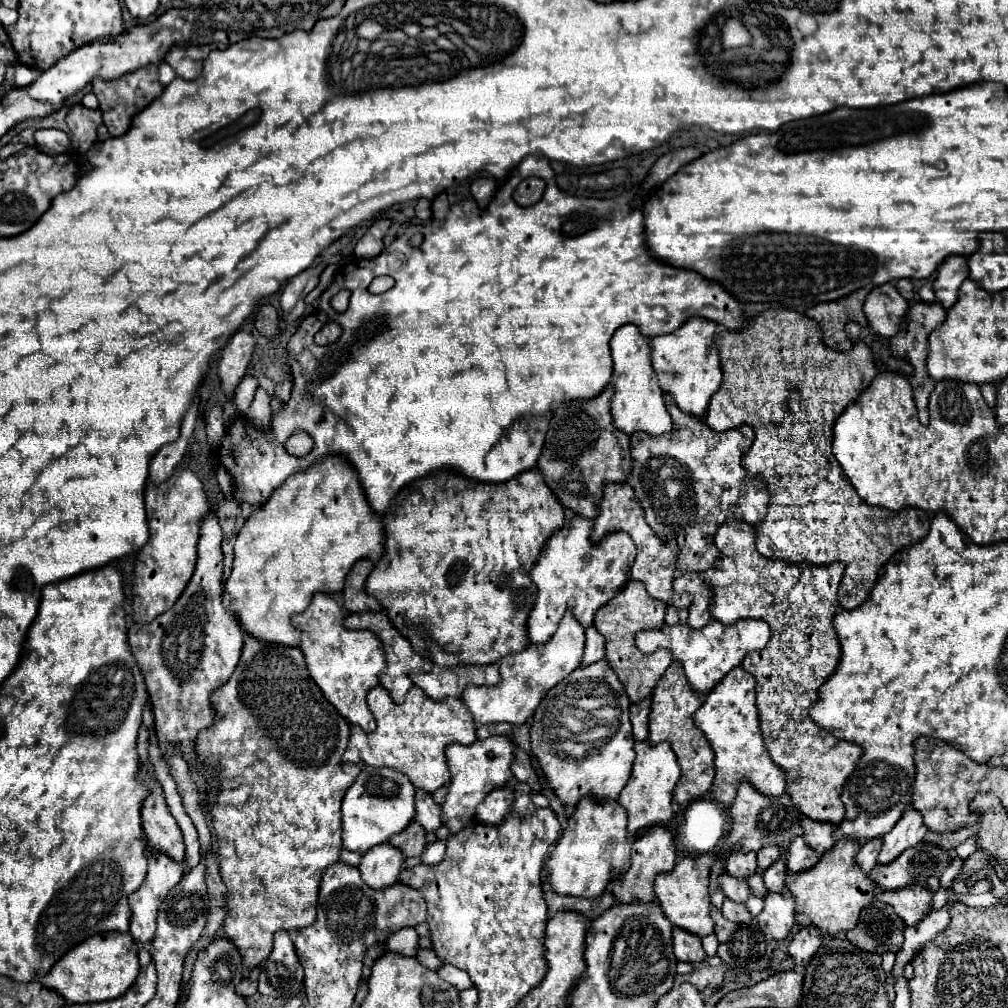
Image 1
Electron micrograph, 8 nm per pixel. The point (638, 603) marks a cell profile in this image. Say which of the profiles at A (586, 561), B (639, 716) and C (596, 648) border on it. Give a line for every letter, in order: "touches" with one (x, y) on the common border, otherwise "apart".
A: touches (607, 601)
B: touches (641, 700)
C: touches (603, 637)

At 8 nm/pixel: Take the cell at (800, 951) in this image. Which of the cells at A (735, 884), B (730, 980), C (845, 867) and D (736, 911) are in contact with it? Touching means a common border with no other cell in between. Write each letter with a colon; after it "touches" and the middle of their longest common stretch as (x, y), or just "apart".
A: apart
B: touches (791, 955)
C: touches (817, 928)
D: apart

